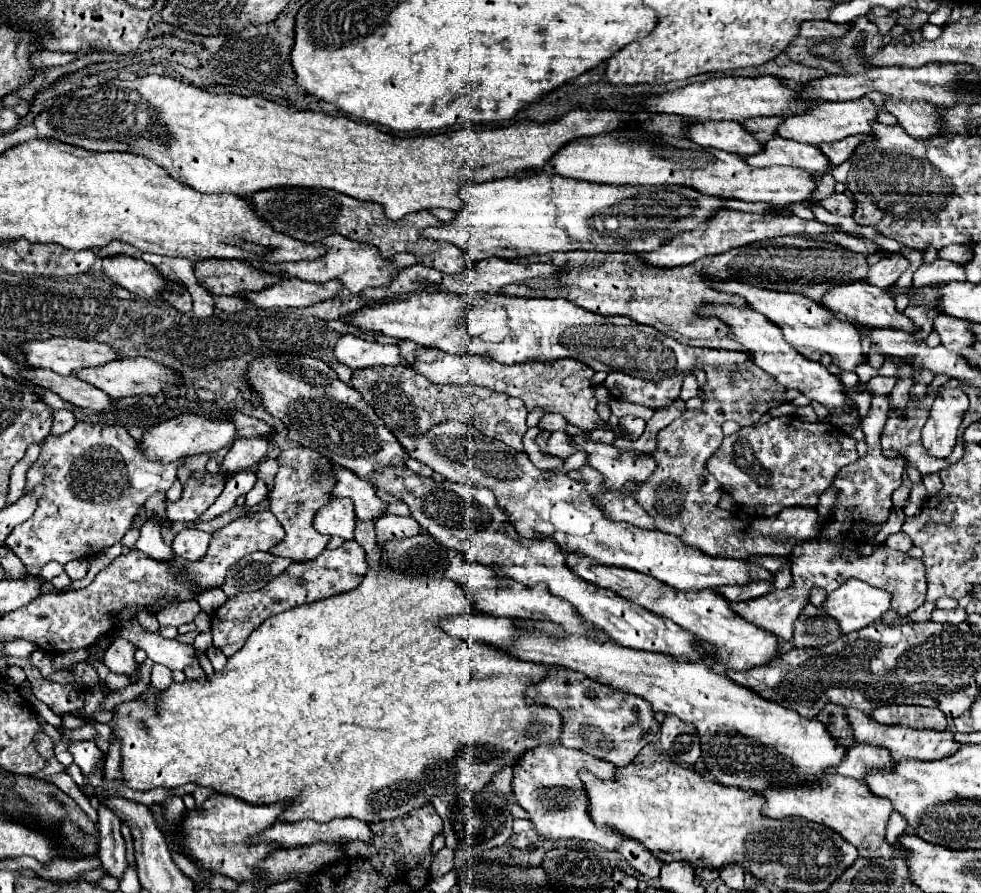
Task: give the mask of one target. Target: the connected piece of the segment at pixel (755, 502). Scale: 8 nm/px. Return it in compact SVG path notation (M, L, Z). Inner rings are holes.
M778 416L772 418L758 428L748 426L740 428L740 432L726 436L714 456L706 462L706 468L720 482L722 490L730 492L742 512L756 518L758 516L776 516L786 506L808 506L814 508L818 504L820 494L830 488L836 472L848 464L858 460L856 440L844 434L830 422L802 422L796 416Z

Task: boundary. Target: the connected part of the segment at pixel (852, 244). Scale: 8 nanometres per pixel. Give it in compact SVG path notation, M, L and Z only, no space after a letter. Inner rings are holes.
M832 232L832 234L826 234L826 236L820 236L820 240L826 240L826 242L836 242L840 244L842 248L848 248L852 252L860 252L860 254L872 254L872 252L878 252L880 246L874 244L872 240L866 240L866 238L854 238L854 236L842 236L838 232Z

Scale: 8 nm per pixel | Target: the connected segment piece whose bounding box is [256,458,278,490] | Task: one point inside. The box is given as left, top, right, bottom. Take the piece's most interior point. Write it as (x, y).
(267, 467)

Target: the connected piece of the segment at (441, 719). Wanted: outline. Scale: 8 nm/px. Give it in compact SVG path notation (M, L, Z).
M382 558L380 572L368 570L362 578L362 584L356 590L346 594L338 594L334 598L324 598L312 604L302 604L298 608L290 608L288 612L270 616L256 632L248 638L246 646L238 652L238 656L230 656L228 664L222 672L218 672L212 680L196 680L196 682L174 682L158 702L160 712L146 708L144 702L132 700L124 702L118 708L118 718L110 720L112 732L122 740L122 774L130 788L134 790L150 790L150 788L176 788L188 782L196 782L198 786L210 786L220 794L234 794L250 804L274 804L282 800L298 800L292 808L286 808L280 820L304 820L312 818L316 822L330 822L334 818L354 816L366 822L382 822L404 816L416 808L428 804L434 796L444 796L454 792L454 782L468 790L470 794L480 792L494 774L498 774L506 766L514 766L522 754L530 748L538 748L538 744L558 744L558 736L562 736L562 718L554 708L538 708L536 704L526 704L526 688L536 684L546 676L546 672L554 670L548 664L522 662L520 658L508 654L502 648L494 648L482 642L468 642L462 638L452 638L440 628L440 620L460 614L480 614L470 606L466 592L462 592L460 584L454 580L436 580L432 576L412 576L408 572L394 572L386 558Z

